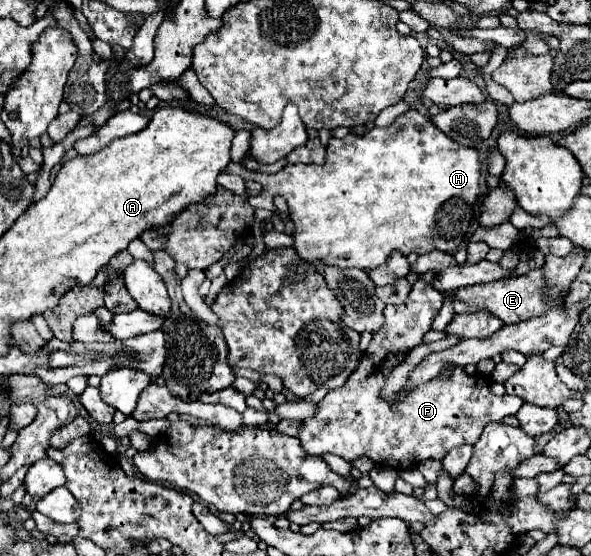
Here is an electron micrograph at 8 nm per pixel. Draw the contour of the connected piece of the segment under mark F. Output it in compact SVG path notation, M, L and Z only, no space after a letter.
M417 281L407 297L405 303L401 305L387 305L385 307L385 327L373 335L373 341L361 359L357 371L349 377L349 381L335 391L329 391L327 397L319 403L319 411L313 419L307 419L303 429L299 431L299 441L305 453L309 455L325 455L325 453L335 453L343 457L345 461L353 461L359 457L369 457L373 463L383 465L383 467L393 467L397 471L409 469L417 465L419 461L425 459L443 459L453 447L457 445L475 445L481 437L481 431L485 425L493 421L503 421L507 415L515 415L523 401L513 395L503 395L497 397L489 389L489 377L483 375L483 379L475 379L475 375L465 375L461 367L451 367L443 375L431 379L425 385L419 385L411 395L407 395L403 401L381 401L379 391L389 377L389 373L397 365L397 355L413 349L423 341L423 335L431 329L433 319L437 317L439 309L443 305L443 295L433 289L433 285L425 281Z

